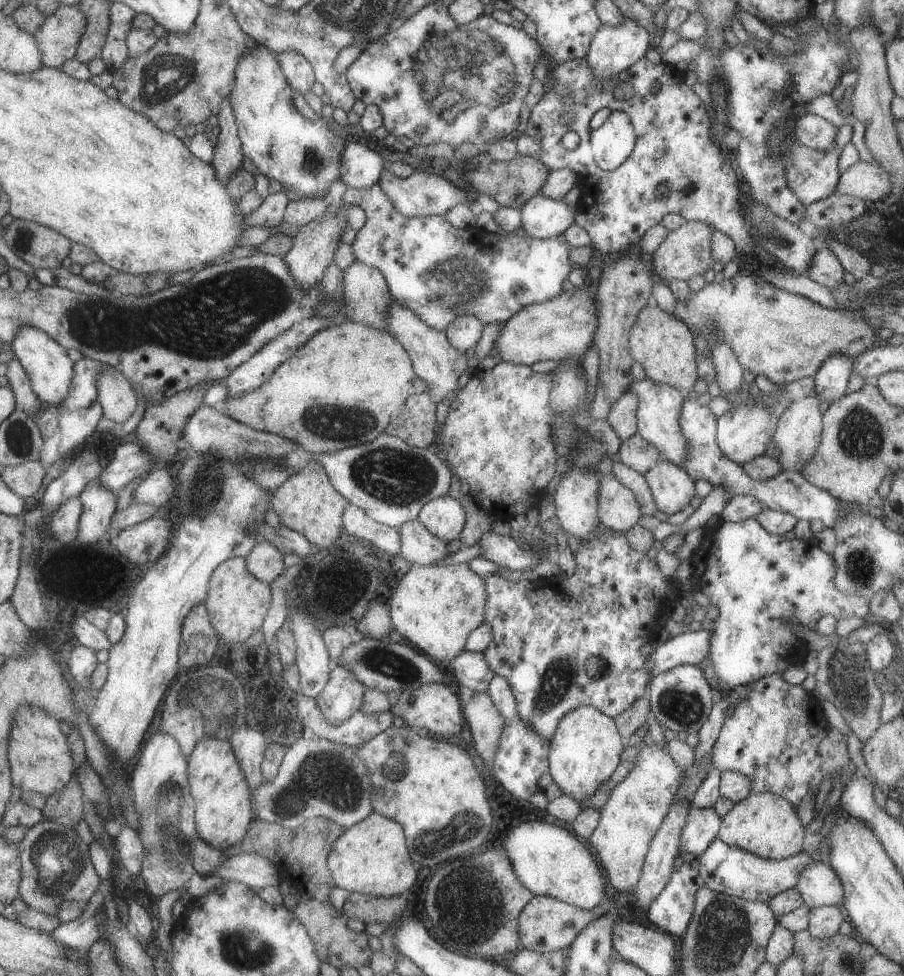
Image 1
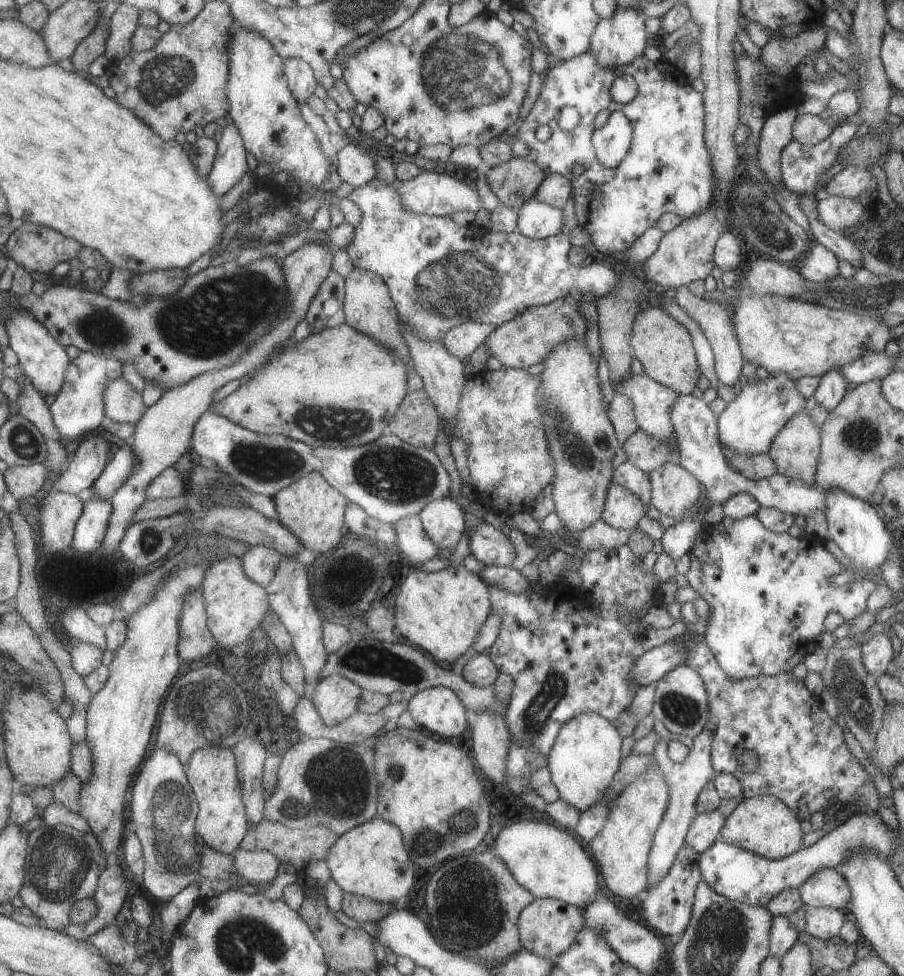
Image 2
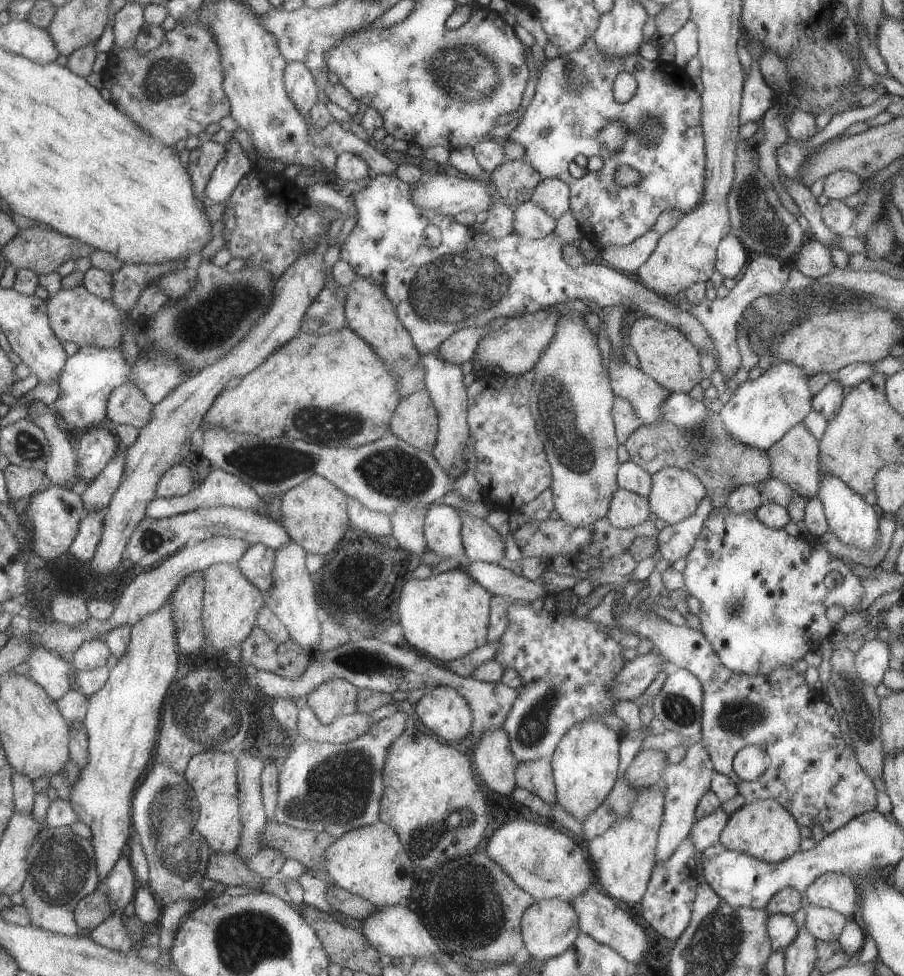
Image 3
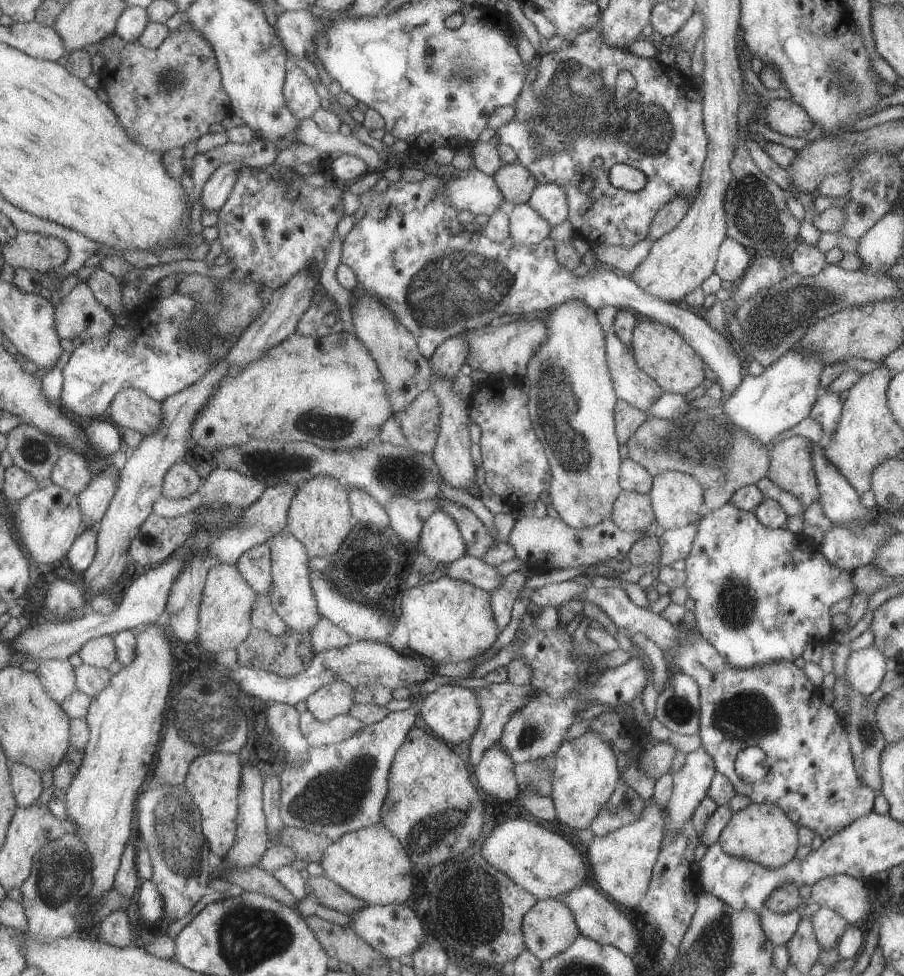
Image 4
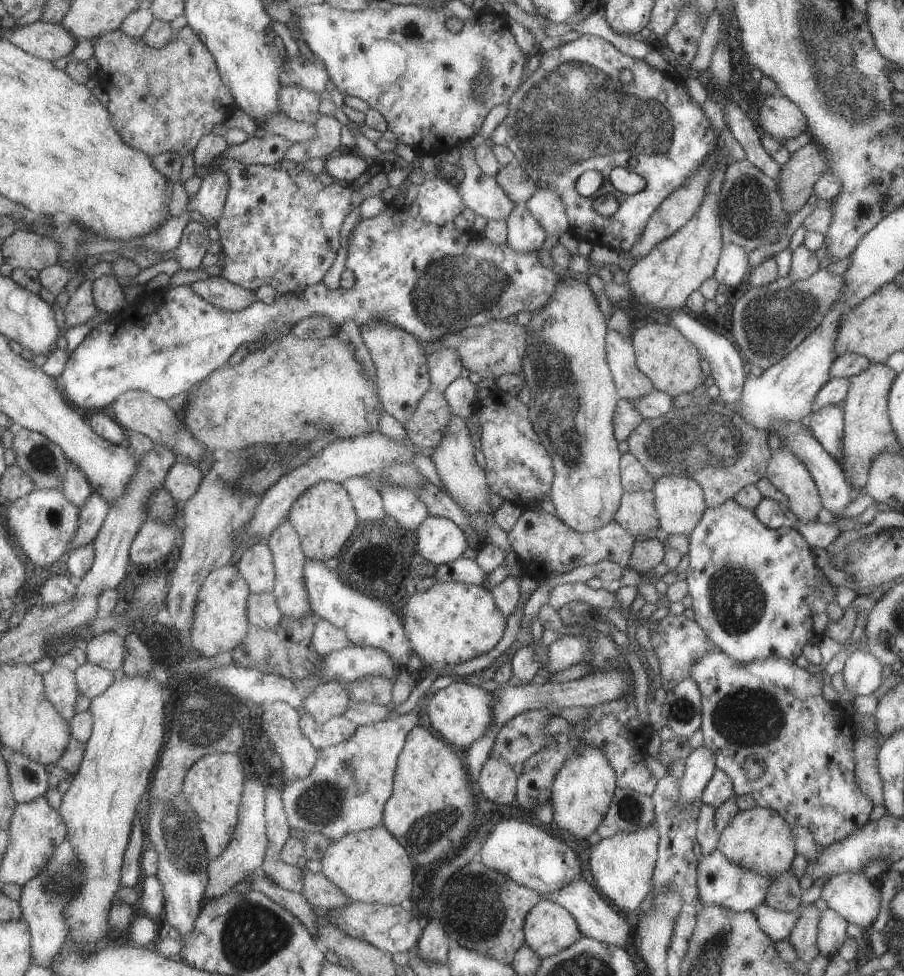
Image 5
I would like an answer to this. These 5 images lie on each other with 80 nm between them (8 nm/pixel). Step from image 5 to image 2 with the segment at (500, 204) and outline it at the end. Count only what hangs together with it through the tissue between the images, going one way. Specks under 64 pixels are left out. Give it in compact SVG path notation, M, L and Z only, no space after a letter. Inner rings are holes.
M367 151L367 154L373 158L375 162L375 177L385 184L391 184L399 196L399 202L405 210L413 212L413 214L434 215L435 217L450 217L454 212L465 210L477 213L481 209L481 202L477 196L475 186L469 186L465 182L459 182L447 174L436 172L419 172L415 178L411 178L408 182L399 181L394 174L394 165L389 159L381 158L377 154Z

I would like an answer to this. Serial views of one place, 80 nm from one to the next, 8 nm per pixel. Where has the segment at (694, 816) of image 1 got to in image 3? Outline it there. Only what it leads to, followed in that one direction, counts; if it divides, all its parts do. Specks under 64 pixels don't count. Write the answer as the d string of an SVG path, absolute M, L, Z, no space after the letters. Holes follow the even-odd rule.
M719 806L711 814L701 817L690 828L689 838L699 852L718 842L728 814Z

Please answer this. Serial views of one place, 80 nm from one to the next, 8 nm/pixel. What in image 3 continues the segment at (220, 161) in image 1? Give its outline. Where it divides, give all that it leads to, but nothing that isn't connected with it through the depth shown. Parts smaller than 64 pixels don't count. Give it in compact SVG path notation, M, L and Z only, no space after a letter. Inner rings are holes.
M231 137L224 145L225 156L211 172L204 188L205 200L212 207L229 198L241 177L253 165L235 139Z

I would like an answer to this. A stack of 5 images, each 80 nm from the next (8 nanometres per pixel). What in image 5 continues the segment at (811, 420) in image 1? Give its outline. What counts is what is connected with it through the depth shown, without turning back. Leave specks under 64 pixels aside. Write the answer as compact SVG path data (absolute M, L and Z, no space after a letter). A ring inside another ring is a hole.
M781 445L771 452L765 476L787 497L788 510L795 520L808 523L822 518L816 484L805 465L787 447Z

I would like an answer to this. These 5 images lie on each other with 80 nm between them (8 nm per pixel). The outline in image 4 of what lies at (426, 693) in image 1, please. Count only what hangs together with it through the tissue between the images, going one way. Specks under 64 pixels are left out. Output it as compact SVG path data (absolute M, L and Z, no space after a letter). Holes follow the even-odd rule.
M457 684L441 685L437 690L427 694L420 707L419 714L425 723L445 742L459 744L470 739L480 721L480 706L473 689Z

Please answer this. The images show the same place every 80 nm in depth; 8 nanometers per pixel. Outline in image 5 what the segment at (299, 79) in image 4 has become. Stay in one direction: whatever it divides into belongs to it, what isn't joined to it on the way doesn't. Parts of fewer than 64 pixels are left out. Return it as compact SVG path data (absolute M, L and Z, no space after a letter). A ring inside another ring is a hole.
M281 87L278 90L278 110L298 123L313 125L320 114L317 111L319 95L301 87Z

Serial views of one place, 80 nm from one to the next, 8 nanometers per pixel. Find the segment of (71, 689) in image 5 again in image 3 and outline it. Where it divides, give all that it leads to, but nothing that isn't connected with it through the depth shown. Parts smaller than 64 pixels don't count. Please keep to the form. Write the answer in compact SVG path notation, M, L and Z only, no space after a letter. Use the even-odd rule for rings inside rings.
M33 647L31 652L25 662L29 667L28 675L45 690L47 696L54 701L60 699L72 688L72 666L68 658L55 656L41 647Z

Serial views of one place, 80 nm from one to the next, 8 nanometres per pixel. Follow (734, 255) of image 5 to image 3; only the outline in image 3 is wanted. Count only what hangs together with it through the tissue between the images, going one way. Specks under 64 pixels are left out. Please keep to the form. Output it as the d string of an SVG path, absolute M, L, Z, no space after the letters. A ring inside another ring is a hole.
M731 233L725 235L717 245L714 270L722 278L735 278L739 270L747 264L747 248Z

